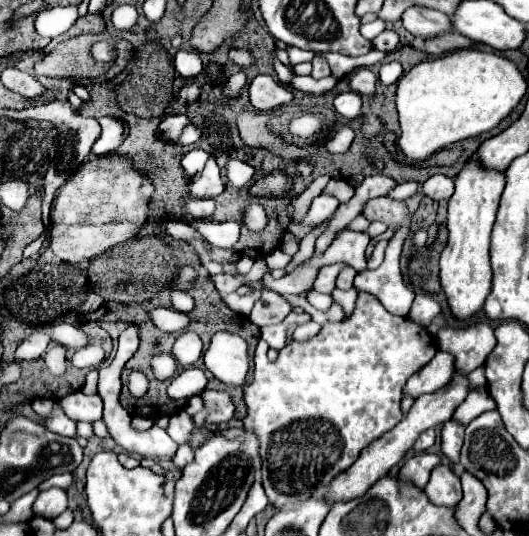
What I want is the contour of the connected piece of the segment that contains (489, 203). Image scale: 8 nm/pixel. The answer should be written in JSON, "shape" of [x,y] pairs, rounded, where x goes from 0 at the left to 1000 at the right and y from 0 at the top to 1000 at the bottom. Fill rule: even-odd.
{"shape":[[[887,299],[860,332],[860,362],[849,373],[849,399],[845,399],[849,451],[834,470],[830,522],[834,541],[845,552],[849,578],[864,597],[894,593],[913,575],[917,556],[928,545],[932,507],[924,485],[924,451],[951,347],[955,347],[955,325],[921,317],[905,310],[902,299]]]}

